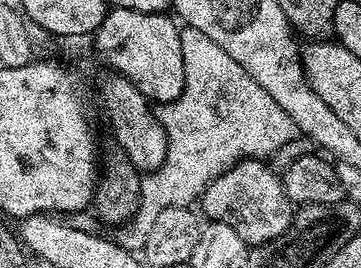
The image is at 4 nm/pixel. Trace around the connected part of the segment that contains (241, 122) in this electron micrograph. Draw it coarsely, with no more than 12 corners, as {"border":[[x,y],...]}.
{"border":[[184,27],[162,167],[122,229],[143,250],[237,161],[271,158],[290,115],[214,39]]}

